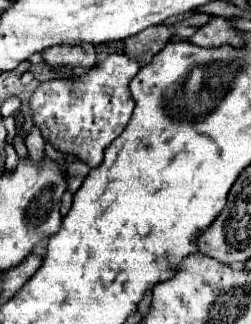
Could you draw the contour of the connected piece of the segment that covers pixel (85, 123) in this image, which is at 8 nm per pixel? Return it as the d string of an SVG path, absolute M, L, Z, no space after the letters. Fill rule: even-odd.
M111 54L103 62L95 64L87 74L81 74L79 82L49 80L43 82L31 96L33 122L41 128L41 134L61 152L75 154L91 168L99 166L103 152L113 138L117 138L127 126L133 112L133 98L127 84L139 72L139 62L125 54Z

